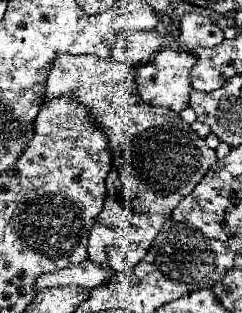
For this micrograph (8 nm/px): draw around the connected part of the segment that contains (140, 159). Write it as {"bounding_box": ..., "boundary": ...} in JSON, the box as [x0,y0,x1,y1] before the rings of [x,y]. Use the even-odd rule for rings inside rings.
{"bounding_box":[45,54,217,268],"boundary":[[[59,54],[49,70],[45,100],[63,94],[83,102],[109,136],[113,166],[123,182],[121,204],[131,222],[123,224],[117,234],[117,246],[125,252],[127,261],[131,260],[133,268],[147,254],[173,208],[197,186],[209,166],[217,160],[215,150],[211,150],[173,110],[139,102],[139,92],[135,90],[135,68],[123,66],[115,60]]]}

